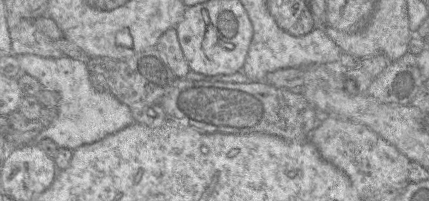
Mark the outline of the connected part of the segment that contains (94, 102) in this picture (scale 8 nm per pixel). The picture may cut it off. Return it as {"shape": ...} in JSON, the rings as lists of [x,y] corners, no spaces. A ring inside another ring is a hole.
{"shape":[[[17,55],[21,72],[36,78],[44,89],[60,94],[57,107],[58,117],[34,139],[39,143],[43,139],[53,140],[58,148],[76,148],[102,140],[108,135],[124,129],[134,122],[131,108],[120,102],[111,92],[99,92],[90,81],[91,73],[84,61],[68,56],[45,58],[37,55]]]}

